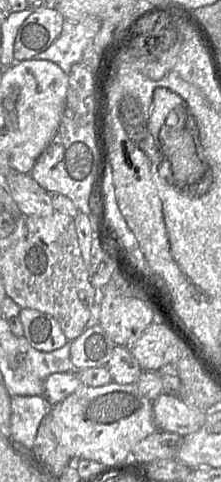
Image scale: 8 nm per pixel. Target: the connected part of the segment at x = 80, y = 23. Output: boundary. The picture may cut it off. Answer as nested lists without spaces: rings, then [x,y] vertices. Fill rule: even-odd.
[[[88,16],[84,20],[65,20],[62,31],[53,44],[33,59],[49,60],[69,74],[74,64],[82,61],[85,49],[101,27],[101,19]]]

